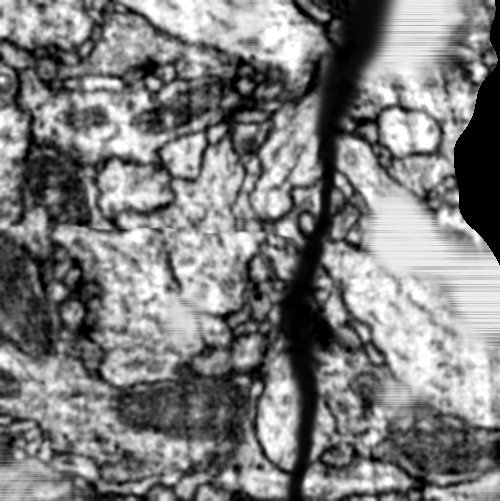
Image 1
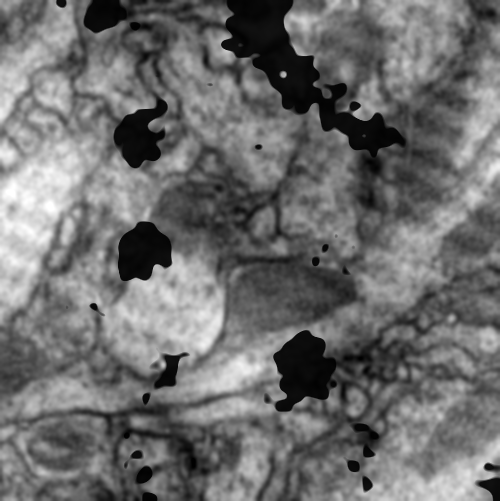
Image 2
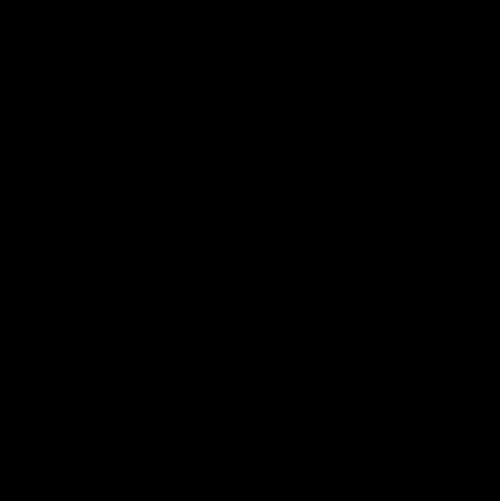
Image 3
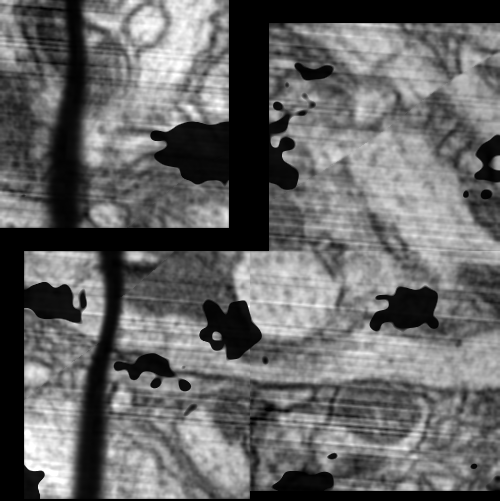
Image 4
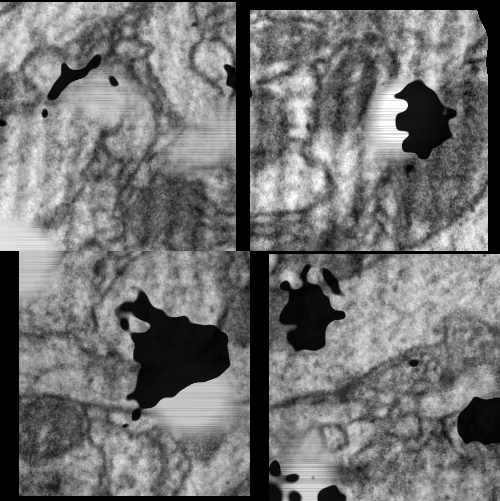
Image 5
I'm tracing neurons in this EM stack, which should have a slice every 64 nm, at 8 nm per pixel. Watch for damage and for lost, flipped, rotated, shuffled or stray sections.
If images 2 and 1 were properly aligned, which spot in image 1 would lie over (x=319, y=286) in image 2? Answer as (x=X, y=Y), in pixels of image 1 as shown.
(x=160, y=407)

